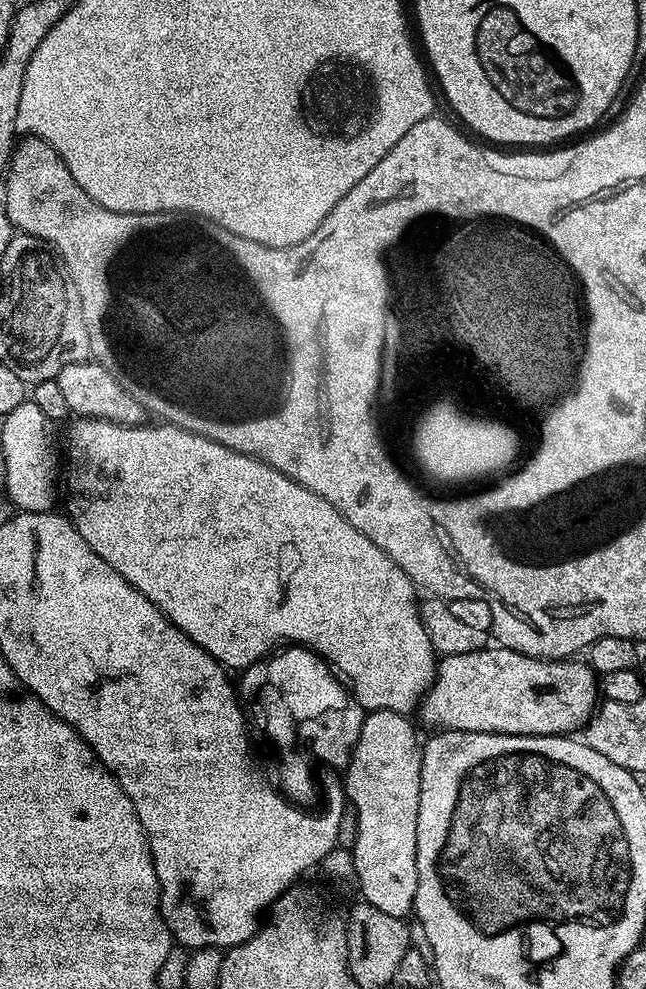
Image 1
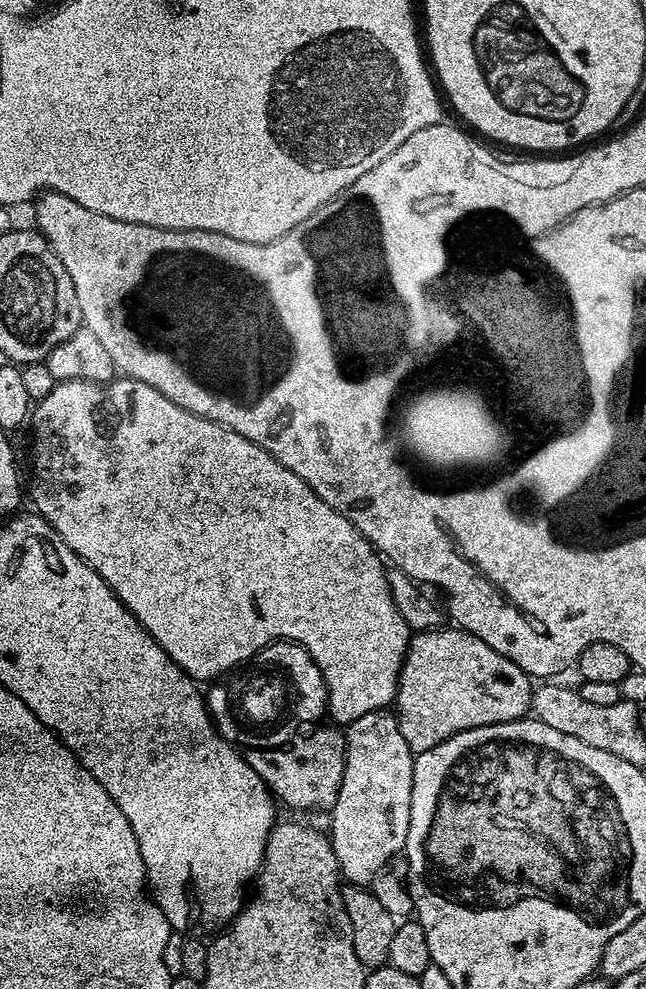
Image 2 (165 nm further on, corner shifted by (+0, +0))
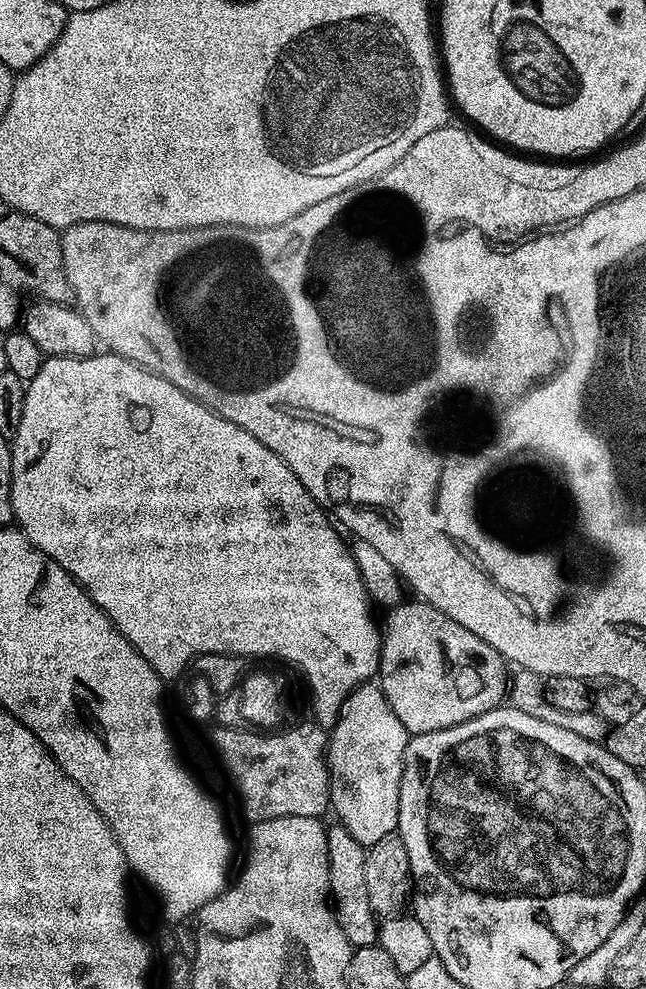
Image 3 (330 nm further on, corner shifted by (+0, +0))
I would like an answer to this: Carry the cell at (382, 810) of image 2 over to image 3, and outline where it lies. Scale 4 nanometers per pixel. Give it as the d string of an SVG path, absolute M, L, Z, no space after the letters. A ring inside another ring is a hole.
M369 682L360 684L346 698L346 702L340 708L340 713L336 719L336 724L328 732L328 746L326 749L326 759L328 761L328 785L330 786L330 808L334 813L335 819L346 830L350 832L351 837L356 838L360 844L369 846L381 841L386 835L390 835L397 831L396 823L398 822L398 794L400 793L400 775L402 774L402 762L404 761L404 751L408 745L410 734L406 730L406 726L402 726L402 722L398 722L398 714L394 714L394 710L390 710L390 702L386 702L386 694L380 689L379 683Z

